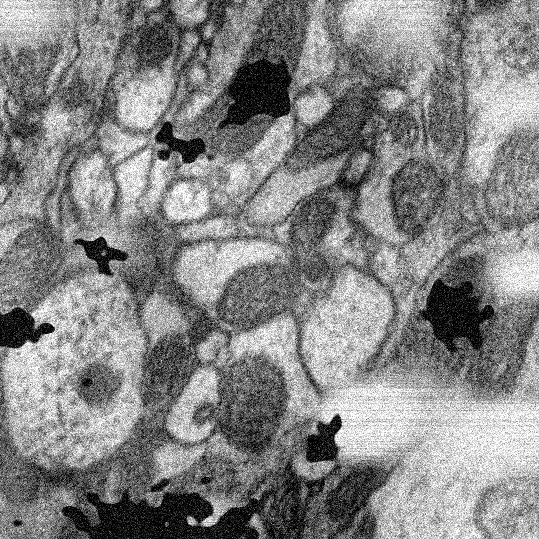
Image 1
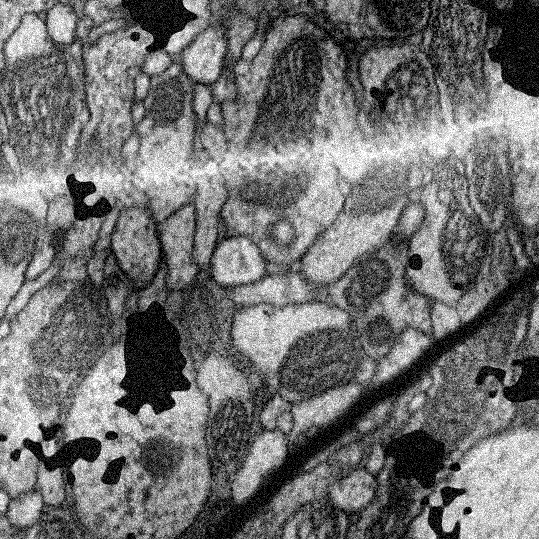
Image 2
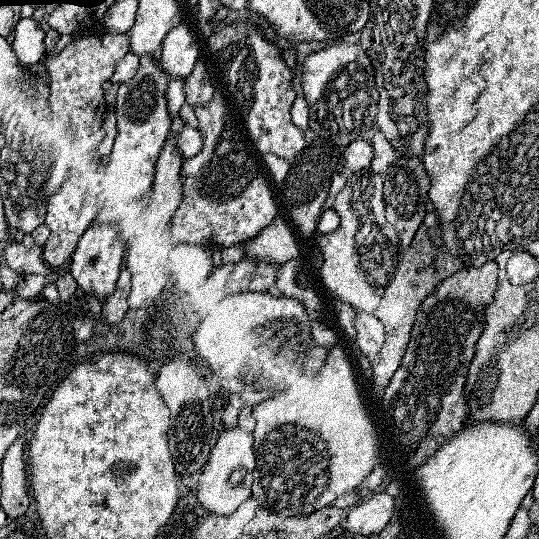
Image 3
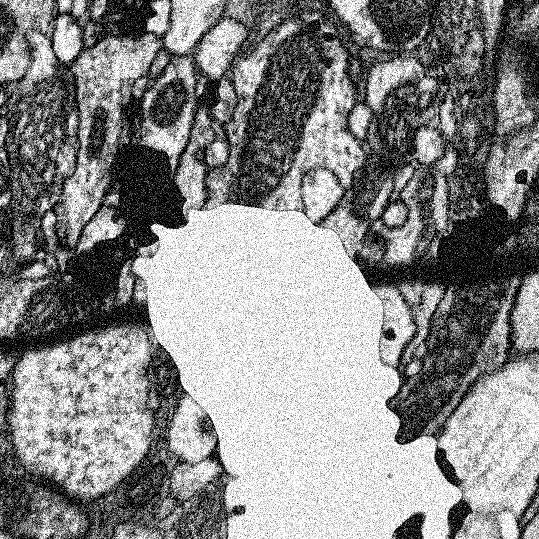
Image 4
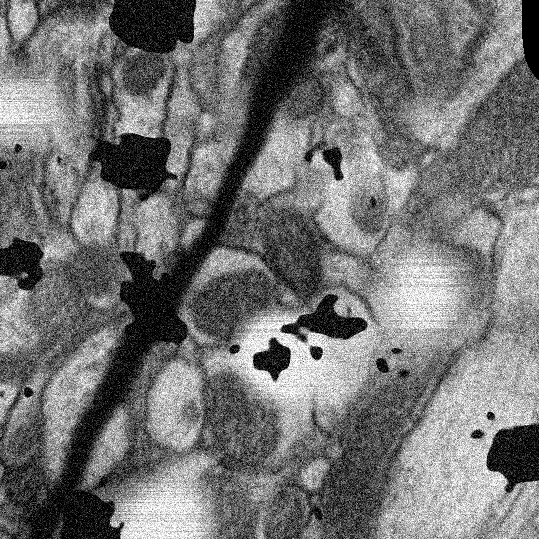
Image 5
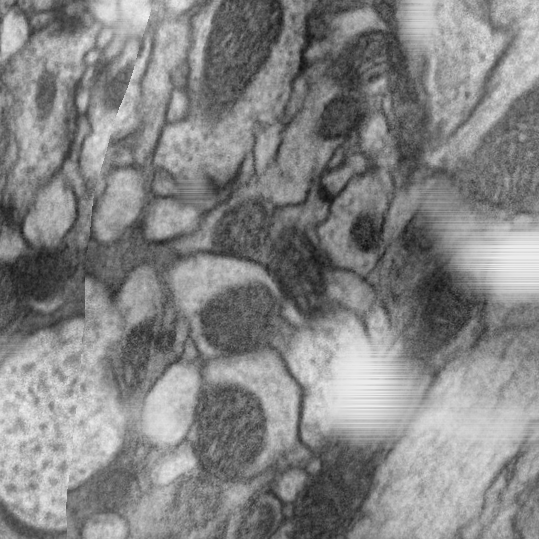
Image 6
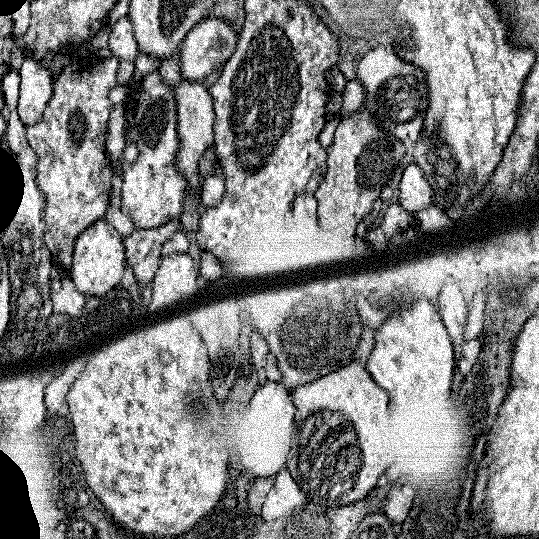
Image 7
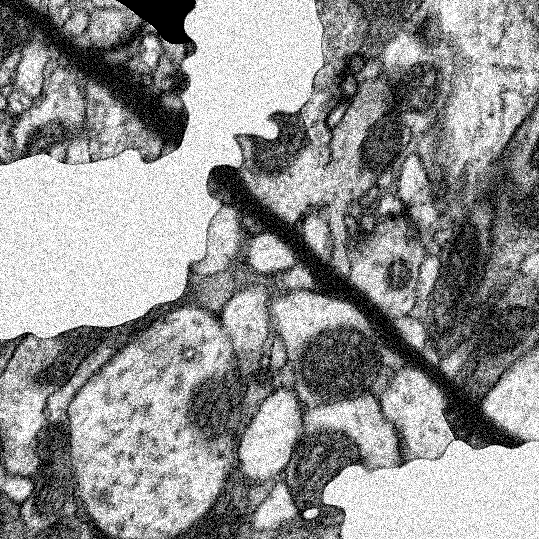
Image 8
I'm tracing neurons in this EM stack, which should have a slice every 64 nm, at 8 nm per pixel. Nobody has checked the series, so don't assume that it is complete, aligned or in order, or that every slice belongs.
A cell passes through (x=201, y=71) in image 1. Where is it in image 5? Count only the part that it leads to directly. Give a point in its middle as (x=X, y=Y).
(x=205, y=125)

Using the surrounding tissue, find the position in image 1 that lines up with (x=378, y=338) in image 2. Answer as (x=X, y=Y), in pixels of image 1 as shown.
(x=320, y=276)

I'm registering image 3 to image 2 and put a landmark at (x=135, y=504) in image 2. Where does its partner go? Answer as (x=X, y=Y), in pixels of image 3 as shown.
(x=97, y=515)

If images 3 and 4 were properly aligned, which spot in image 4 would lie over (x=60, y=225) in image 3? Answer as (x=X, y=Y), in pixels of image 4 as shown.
(x=66, y=210)

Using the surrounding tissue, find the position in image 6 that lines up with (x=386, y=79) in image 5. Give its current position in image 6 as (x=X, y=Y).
(x=411, y=106)

